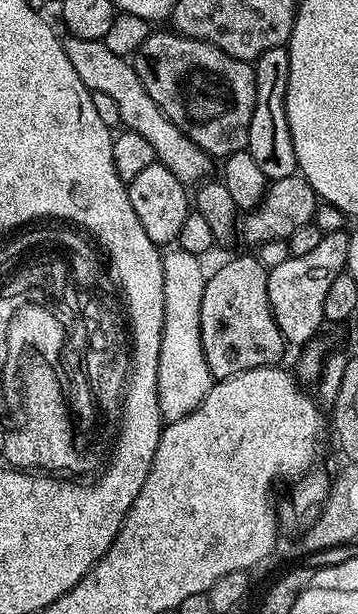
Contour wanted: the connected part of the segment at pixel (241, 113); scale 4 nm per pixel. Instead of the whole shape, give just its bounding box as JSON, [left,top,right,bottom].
[132,30,256,158]

